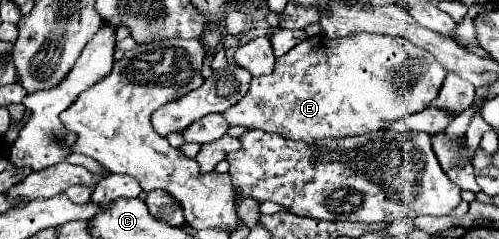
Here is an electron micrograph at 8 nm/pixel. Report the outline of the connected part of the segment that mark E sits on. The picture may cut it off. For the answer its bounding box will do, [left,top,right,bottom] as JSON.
[221,34,447,142]

